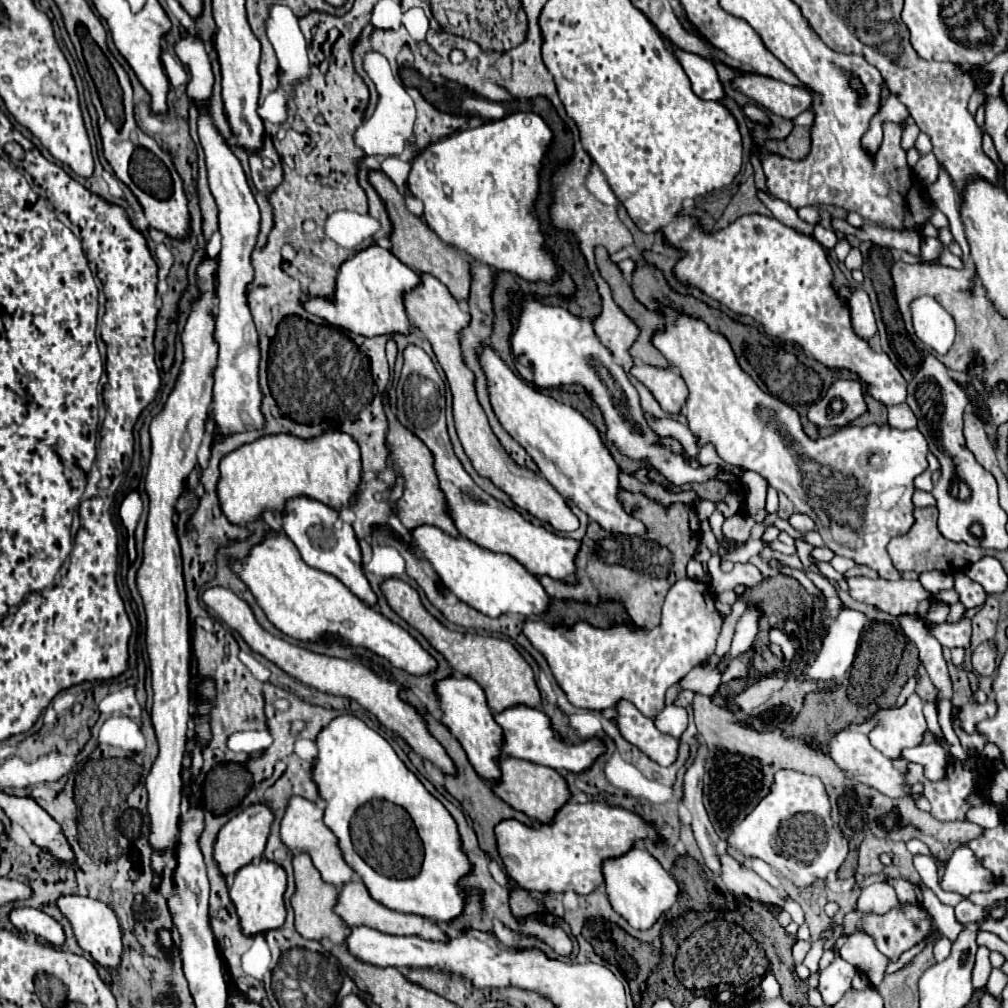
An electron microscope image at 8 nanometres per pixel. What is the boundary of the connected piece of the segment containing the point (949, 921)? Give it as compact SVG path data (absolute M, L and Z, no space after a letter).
M923 887L921 893L923 893L923 907L925 907L925 911L933 917L935 927L937 927L947 939L953 941L953 939L959 935L959 931L963 929L963 927L955 921L953 907L943 905L929 887Z

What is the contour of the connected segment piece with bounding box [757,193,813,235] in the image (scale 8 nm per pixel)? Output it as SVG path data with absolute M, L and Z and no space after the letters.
M757 193L757 197L767 205L767 209L773 213L773 217L779 219L781 223L785 223L785 225L789 225L789 227L793 227L793 229L797 229L801 233L807 233L807 235L813 233L813 225L801 221L797 211L789 203L783 203L781 199L773 199L773 197L765 195L765 193Z

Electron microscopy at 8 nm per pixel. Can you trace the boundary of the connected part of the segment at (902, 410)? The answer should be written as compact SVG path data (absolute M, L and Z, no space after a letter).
M901 403L901 405L889 407L889 425L895 429L915 429L917 419L913 411L907 407L907 403Z

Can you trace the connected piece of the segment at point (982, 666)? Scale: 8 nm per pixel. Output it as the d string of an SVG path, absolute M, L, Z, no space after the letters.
M981 643L973 655L971 655L971 665L973 665L973 671L977 675L993 675L997 663L995 663L995 657L997 657L997 647L995 643Z

